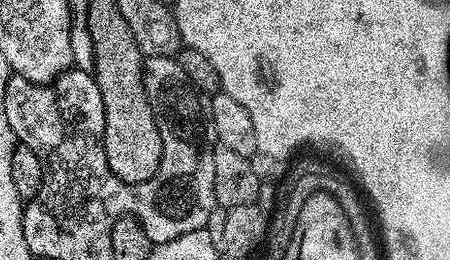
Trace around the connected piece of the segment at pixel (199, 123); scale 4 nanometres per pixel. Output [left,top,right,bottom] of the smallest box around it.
[141,56,217,242]

